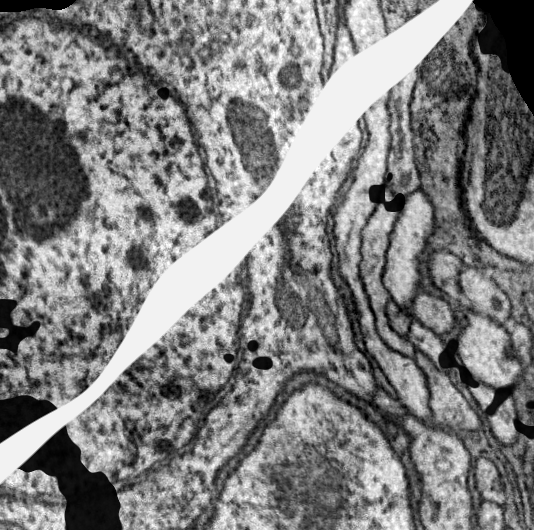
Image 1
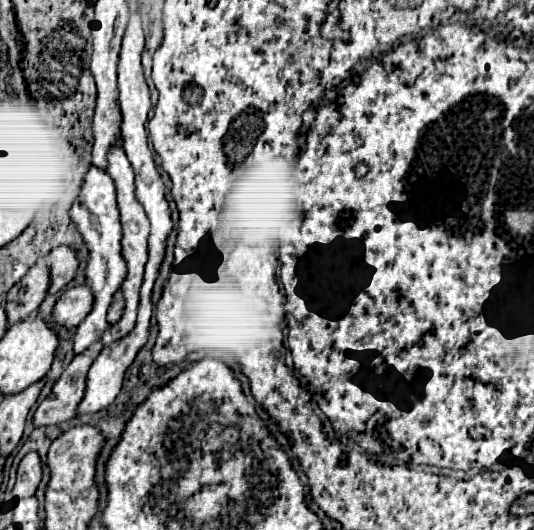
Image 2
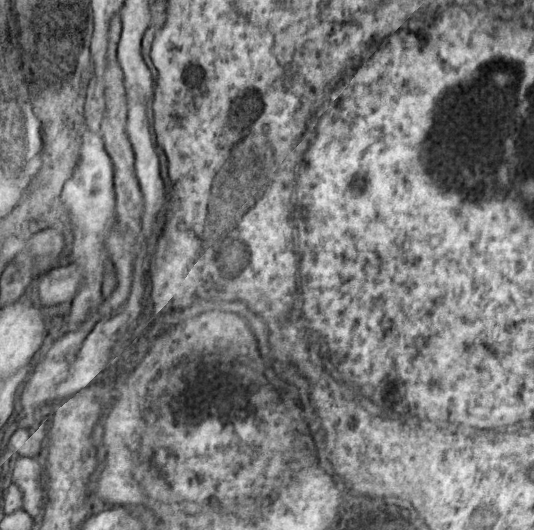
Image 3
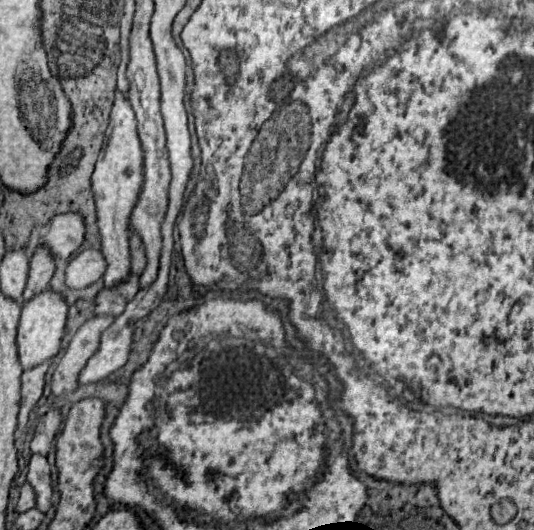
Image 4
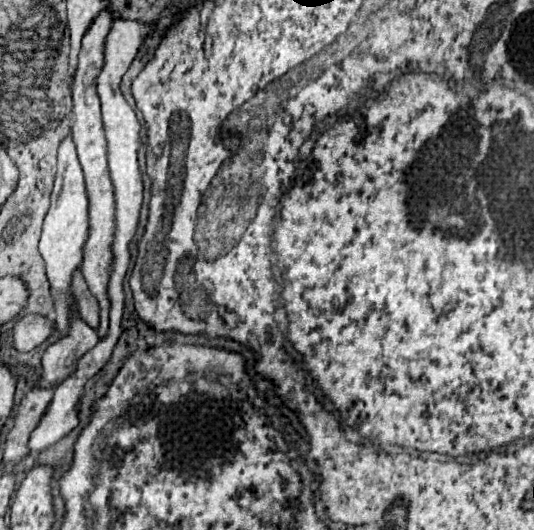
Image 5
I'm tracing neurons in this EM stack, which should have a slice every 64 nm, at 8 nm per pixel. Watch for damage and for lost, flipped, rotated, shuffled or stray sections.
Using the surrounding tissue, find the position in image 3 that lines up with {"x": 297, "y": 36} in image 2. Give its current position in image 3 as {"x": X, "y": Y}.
{"x": 297, "y": 18}

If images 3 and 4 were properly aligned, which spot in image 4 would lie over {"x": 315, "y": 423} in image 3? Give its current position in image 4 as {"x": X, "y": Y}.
{"x": 331, "y": 422}

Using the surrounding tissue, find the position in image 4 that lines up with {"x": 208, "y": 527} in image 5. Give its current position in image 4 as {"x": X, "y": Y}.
{"x": 249, "y": 471}

